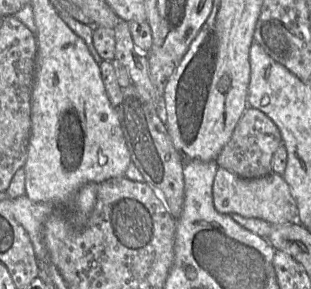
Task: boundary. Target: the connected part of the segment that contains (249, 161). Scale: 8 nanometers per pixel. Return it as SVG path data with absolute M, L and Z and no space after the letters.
M248 107L214 162L245 179L263 177L272 173L272 159L281 144L282 137L276 124L260 110Z

